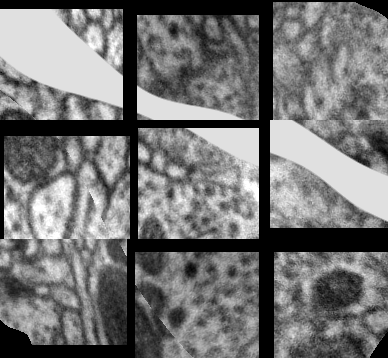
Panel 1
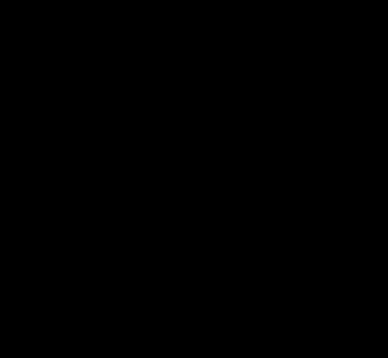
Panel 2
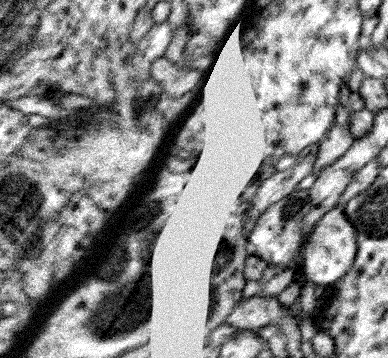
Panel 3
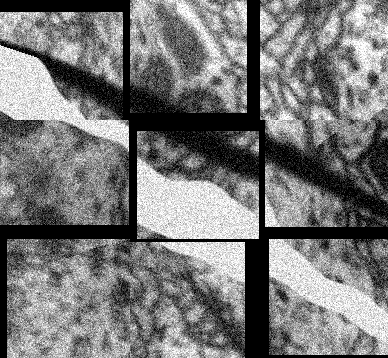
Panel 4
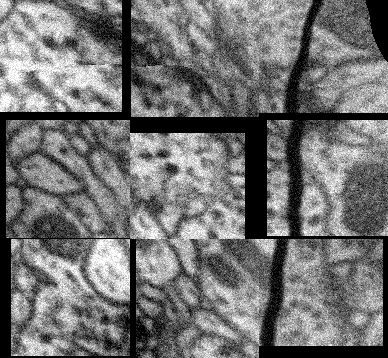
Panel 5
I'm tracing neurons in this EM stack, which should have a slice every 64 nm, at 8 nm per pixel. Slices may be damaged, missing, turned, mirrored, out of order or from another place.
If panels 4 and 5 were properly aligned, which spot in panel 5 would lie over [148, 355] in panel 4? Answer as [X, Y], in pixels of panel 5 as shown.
[183, 0]

